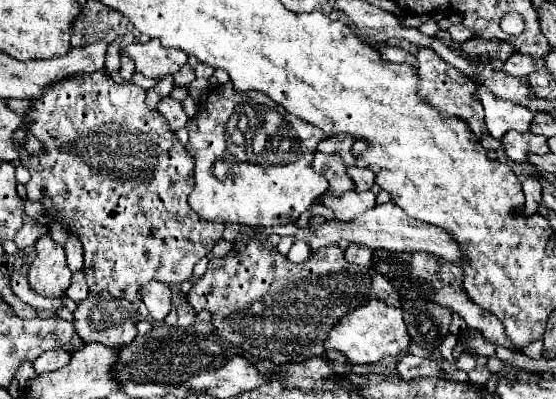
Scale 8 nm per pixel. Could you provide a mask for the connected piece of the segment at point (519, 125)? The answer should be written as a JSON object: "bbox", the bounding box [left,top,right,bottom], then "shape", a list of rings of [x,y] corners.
{"bbox":[477,87,533,139],"shape":[[[481,87],[477,97],[483,101],[485,123],[495,139],[501,139],[511,129],[519,133],[529,131],[529,125],[533,123],[533,113],[527,107],[507,99],[499,99],[491,91],[487,91],[487,87]]]}

